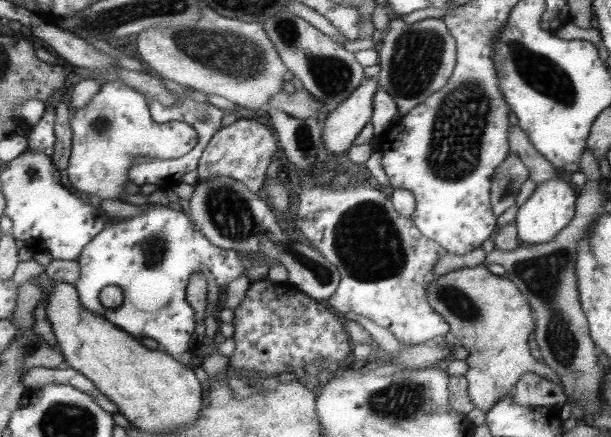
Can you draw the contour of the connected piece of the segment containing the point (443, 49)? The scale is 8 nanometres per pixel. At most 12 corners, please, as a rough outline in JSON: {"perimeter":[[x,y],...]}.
{"perimeter":[[434,18],[390,20],[378,86],[401,117],[439,90],[456,40]]}

